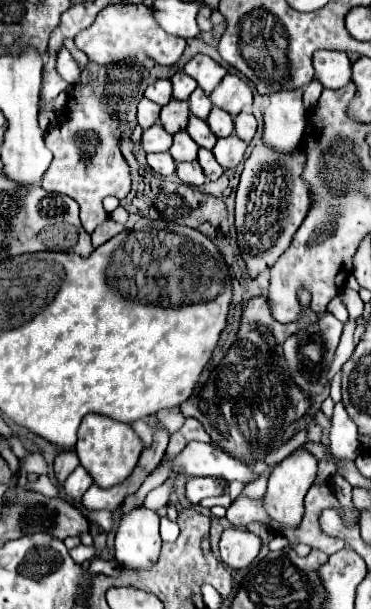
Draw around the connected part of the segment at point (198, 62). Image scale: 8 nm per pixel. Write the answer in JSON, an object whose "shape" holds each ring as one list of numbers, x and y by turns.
{"shape":[[195,55,183,69,189,77,197,81,197,85,205,91,205,95,211,95,211,91,221,83,221,79,227,75,227,71,213,61,207,55]]}

